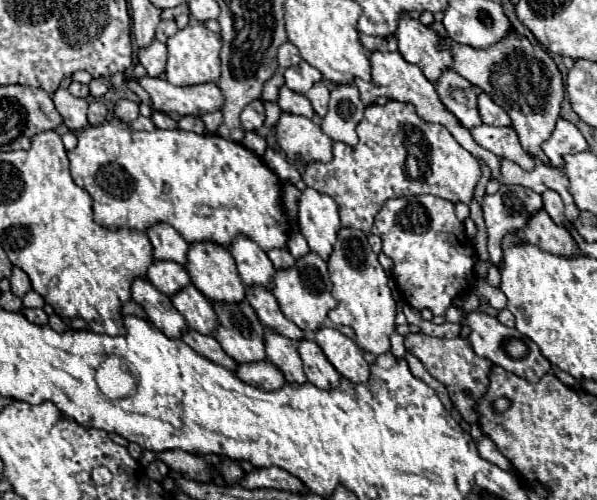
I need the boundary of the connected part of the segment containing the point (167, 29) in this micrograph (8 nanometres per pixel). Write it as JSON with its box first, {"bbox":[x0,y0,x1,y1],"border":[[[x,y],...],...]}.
{"bbox":[157,20,177,44],"border":[[[167,20],[167,24],[159,24],[159,26],[157,26],[157,40],[165,44],[167,38],[173,36],[175,32],[177,32],[177,24],[175,24],[175,20]]]}

